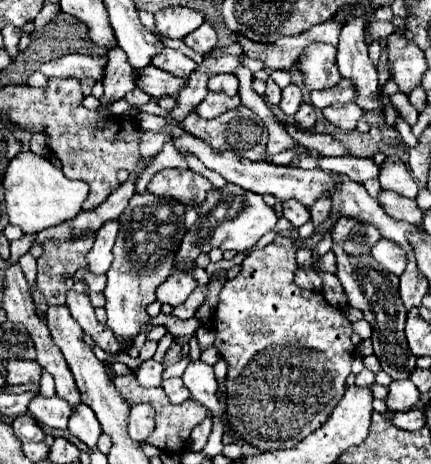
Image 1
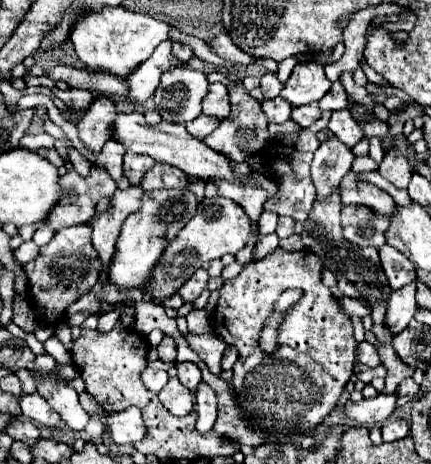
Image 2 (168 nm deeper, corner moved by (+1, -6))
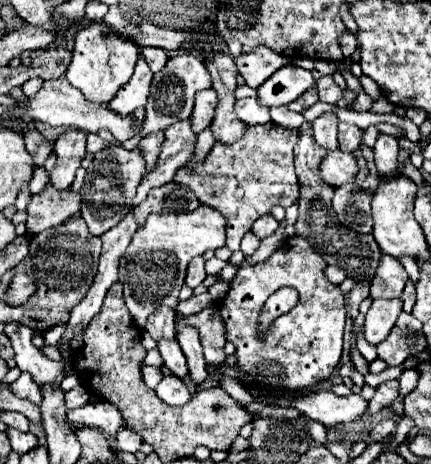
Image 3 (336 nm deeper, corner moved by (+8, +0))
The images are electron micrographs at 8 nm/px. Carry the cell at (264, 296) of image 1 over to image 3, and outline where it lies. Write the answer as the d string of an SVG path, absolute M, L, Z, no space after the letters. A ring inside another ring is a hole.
M300 236L286 238L284 244L262 264L238 268L232 288L222 300L220 314L226 324L228 342L236 346L238 368L242 378L256 388L264 388L268 394L284 390L296 390L302 386L314 386L326 380L342 356L342 334L346 320L344 292L332 284L326 274L326 264L320 254ZM290 286L298 290L298 304L276 318L266 334L258 334L258 318L264 302L276 290Z

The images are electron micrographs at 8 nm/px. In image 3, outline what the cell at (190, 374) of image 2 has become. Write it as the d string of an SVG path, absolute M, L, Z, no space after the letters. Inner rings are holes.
M162 338L158 342L158 352L164 358L164 366L168 366L178 378L184 378L188 374L184 354L180 352L180 346L176 344L176 340L164 340Z

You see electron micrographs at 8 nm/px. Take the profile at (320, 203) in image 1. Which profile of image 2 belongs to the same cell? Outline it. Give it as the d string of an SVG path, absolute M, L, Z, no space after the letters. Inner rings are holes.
M337 138L319 144L311 162L311 176L315 182L317 198L329 198L335 190L339 190L343 174L351 170L353 158L355 154Z

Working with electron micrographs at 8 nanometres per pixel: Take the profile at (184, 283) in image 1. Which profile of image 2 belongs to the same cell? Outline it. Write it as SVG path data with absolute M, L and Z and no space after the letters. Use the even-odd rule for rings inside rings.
M197 270L185 284L183 284L183 288L177 292L185 302L193 302L195 298L199 298L199 294L205 290L205 284L207 284L207 280L209 280L209 274L207 274L207 270Z

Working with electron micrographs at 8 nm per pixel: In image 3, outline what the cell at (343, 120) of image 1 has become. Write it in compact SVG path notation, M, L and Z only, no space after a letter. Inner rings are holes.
M340 122L340 126L338 126L338 144L340 144L340 150L354 152L360 146L360 140L362 140L362 130L358 126Z

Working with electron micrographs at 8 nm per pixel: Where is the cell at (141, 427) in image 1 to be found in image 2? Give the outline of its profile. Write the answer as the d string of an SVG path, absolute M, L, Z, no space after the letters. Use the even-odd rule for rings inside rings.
M131 406L123 412L109 416L109 432L117 444L135 444L143 440L145 426L143 426L143 416L139 414L139 408Z

